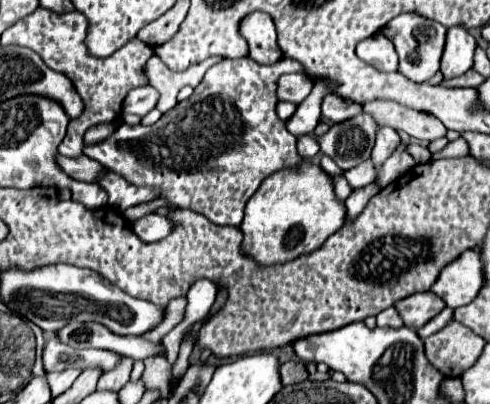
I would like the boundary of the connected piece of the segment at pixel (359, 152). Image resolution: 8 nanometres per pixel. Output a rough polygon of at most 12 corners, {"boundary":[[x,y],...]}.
{"boundary":[[339,122],[319,138],[341,170],[369,160],[377,122]]}

